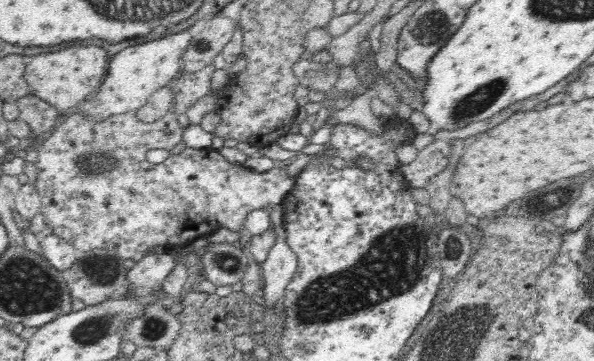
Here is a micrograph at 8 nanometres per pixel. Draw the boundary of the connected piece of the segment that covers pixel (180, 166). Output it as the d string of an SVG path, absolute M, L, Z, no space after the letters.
M71 111L68 116L61 117L52 130L45 135L45 140L41 144L34 146L38 151L38 157L35 161L38 179L34 183L34 186L42 200L41 214L45 217L46 226L54 231L53 235L57 235L69 244L72 244L80 256L93 249L103 249L105 253L111 253L120 261L132 259L135 262L140 262L156 246L165 246L169 250L177 250L178 253L179 249L197 240L197 238L206 236L206 234L218 231L221 228L239 232L244 229L244 222L246 222L246 218L250 212L259 209L270 209L273 205L281 204L284 198L287 198L288 194L291 194L297 180L297 175L290 176L287 168L274 167L266 172L256 173L256 171L248 169L248 167L240 163L226 161L220 151L212 149L212 147L208 149L186 147L180 150L180 152L174 152L174 154L168 156L160 164L153 164L147 161L145 154L148 150L164 148L168 152L172 152L172 150L178 148L178 144L182 144L185 127L178 121L177 115L174 111L168 111L161 119L150 123L140 121L138 115L136 115L136 111L128 111L100 119L99 121L96 121L90 115L80 113L80 111Z

